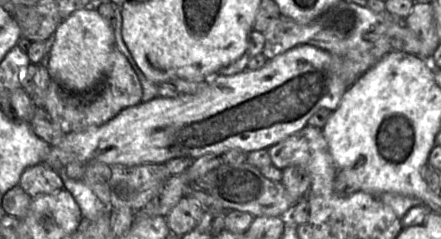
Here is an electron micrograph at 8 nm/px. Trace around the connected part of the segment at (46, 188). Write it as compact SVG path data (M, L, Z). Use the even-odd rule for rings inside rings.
M44 163L26 168L18 185L32 198L64 189L59 173Z

